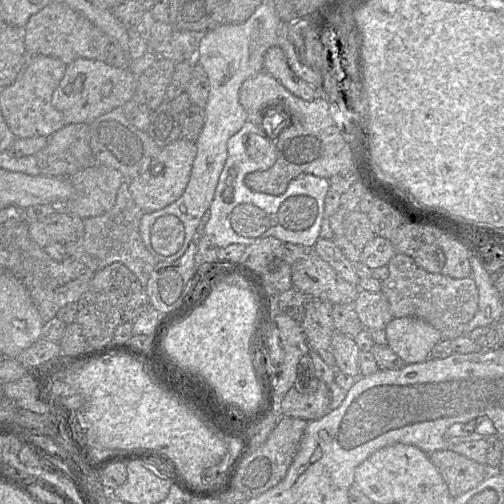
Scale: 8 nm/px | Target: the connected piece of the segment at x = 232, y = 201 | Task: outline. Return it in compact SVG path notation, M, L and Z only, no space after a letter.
M248 120L237 133L229 138L227 153L227 160L209 208L210 219L204 228L204 236L208 237L218 248L225 248L232 244L249 246L269 236L276 237L284 243L314 247L320 238L322 220L324 219L324 201L330 189L329 179L313 174L299 175L291 180L286 191L278 196L252 191L245 183L246 176L255 171L267 170L274 165L276 140L269 138L264 128L260 128Z

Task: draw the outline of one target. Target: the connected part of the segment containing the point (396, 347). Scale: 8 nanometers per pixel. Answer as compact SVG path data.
M410 316L393 318L385 332L387 345L406 364L426 361L433 347L443 339L441 332L430 323Z

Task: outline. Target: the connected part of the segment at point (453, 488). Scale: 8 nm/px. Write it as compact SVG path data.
M451 449L435 451L429 456L454 498L476 487L491 472L485 464L480 464Z

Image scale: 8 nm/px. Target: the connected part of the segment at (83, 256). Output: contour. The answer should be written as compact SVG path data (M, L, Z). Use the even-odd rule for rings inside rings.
M124 181L117 192L113 207L101 216L83 219L82 237L64 244L68 256L81 261L93 272L98 272L113 263L122 263L135 274L145 288L158 262L142 241L139 231L142 216L142 210L134 202L129 191L128 182Z

